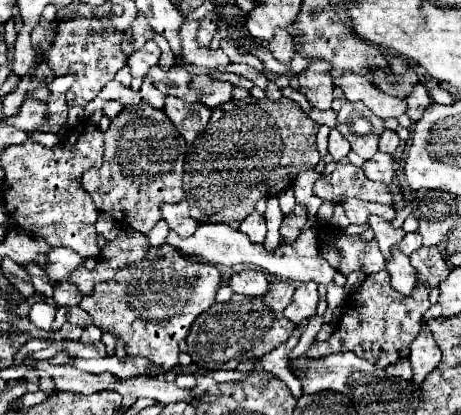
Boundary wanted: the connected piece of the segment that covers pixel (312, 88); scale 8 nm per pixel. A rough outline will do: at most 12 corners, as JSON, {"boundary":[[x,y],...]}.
{"boundary":[[314,62],[298,76],[298,90],[328,110],[334,84],[328,62]]}

